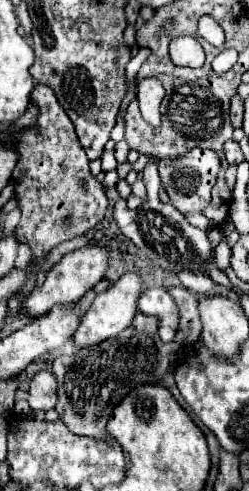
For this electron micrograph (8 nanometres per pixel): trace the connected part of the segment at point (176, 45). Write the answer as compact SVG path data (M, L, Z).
M180 36L180 38L172 38L172 42L170 42L170 58L178 66L200 68L200 66L204 66L206 56L196 38Z

